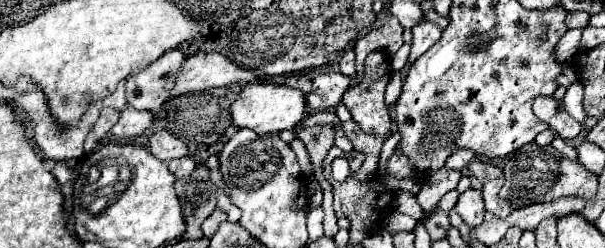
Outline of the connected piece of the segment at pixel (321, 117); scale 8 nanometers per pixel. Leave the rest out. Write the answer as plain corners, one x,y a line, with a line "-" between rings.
318,111
318,113
312,113
304,119
302,127
308,127
308,125
316,125
316,123
328,123
328,125
336,125
338,123
338,117
336,113
332,111

